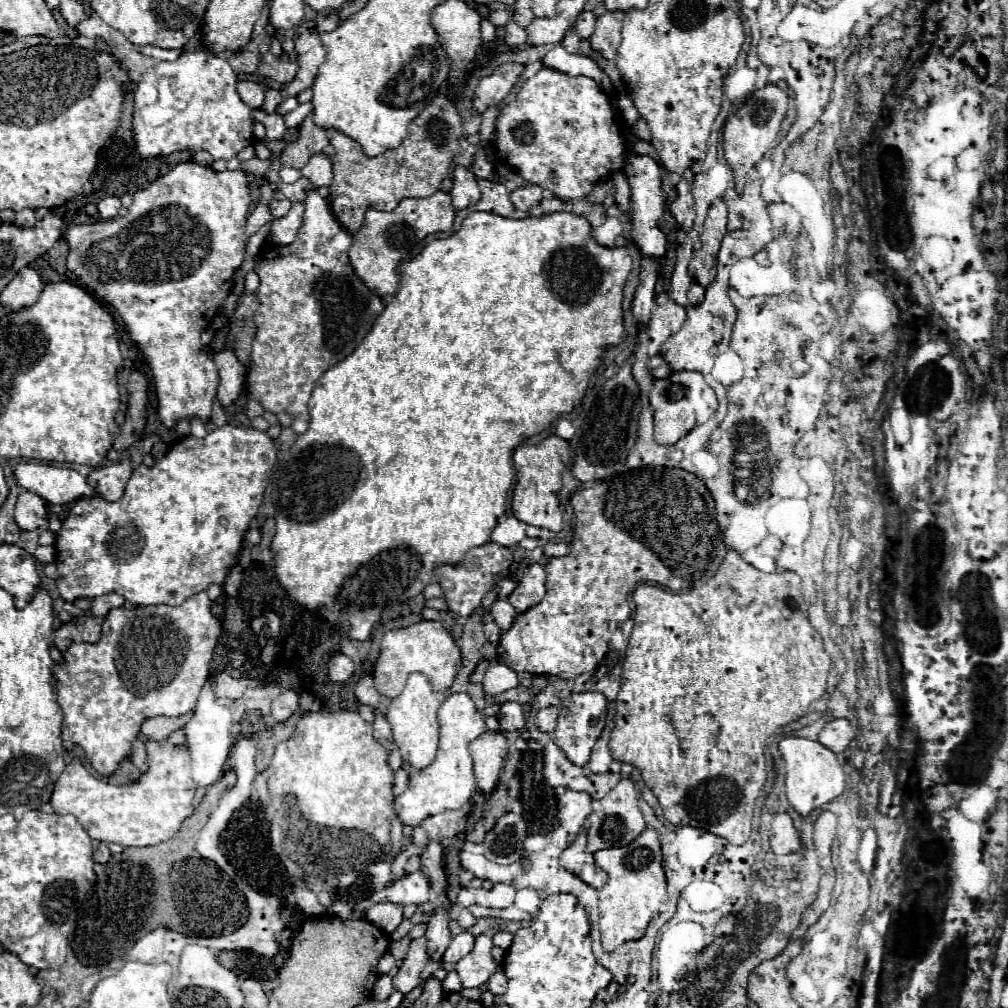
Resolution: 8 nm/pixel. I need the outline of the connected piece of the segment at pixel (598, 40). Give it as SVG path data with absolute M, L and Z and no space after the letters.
M605 12L597 18L597 28L593 32L591 46L599 50L607 60L615 60L617 48L621 44L621 24L625 12Z

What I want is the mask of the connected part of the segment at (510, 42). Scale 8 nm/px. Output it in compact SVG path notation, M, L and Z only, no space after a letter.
M511 18L511 20L507 22L507 26L505 26L505 42L507 42L507 46L519 46L519 44L525 42L525 38L527 38L525 28L521 28L521 26Z

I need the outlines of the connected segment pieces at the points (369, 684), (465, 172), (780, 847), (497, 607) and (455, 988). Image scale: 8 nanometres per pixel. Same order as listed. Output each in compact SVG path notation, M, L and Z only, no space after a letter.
M365 676L357 682L355 686L355 696L361 704L369 704L373 708L377 708L377 702L379 702L379 692L375 690L373 686L373 678L371 676Z
M457 166L453 172L453 190L451 190L451 198L453 198L453 206L457 210L469 208L473 204L477 204L481 192L477 186L477 178L473 176L473 172L465 166Z
M787 812L775 814L771 828L771 850L775 854L791 854L801 846L801 838L793 826L793 820Z
M497 598L493 602L493 606L491 606L491 616L493 616L495 624L499 626L499 630L501 632L507 632L513 626L513 622L515 622L517 612L515 612L515 608L507 600L499 600Z
M451 970L449 976L443 980L443 990L445 992L459 992L461 990L461 980L459 980L459 974L455 970Z

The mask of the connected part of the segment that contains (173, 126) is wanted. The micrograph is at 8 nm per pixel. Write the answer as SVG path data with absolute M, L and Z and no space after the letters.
M207 50L185 52L175 62L151 66L135 90L133 132L137 152L153 158L179 150L205 150L215 160L231 160L239 150L255 142L251 108L239 100L235 86L237 74L229 62Z

